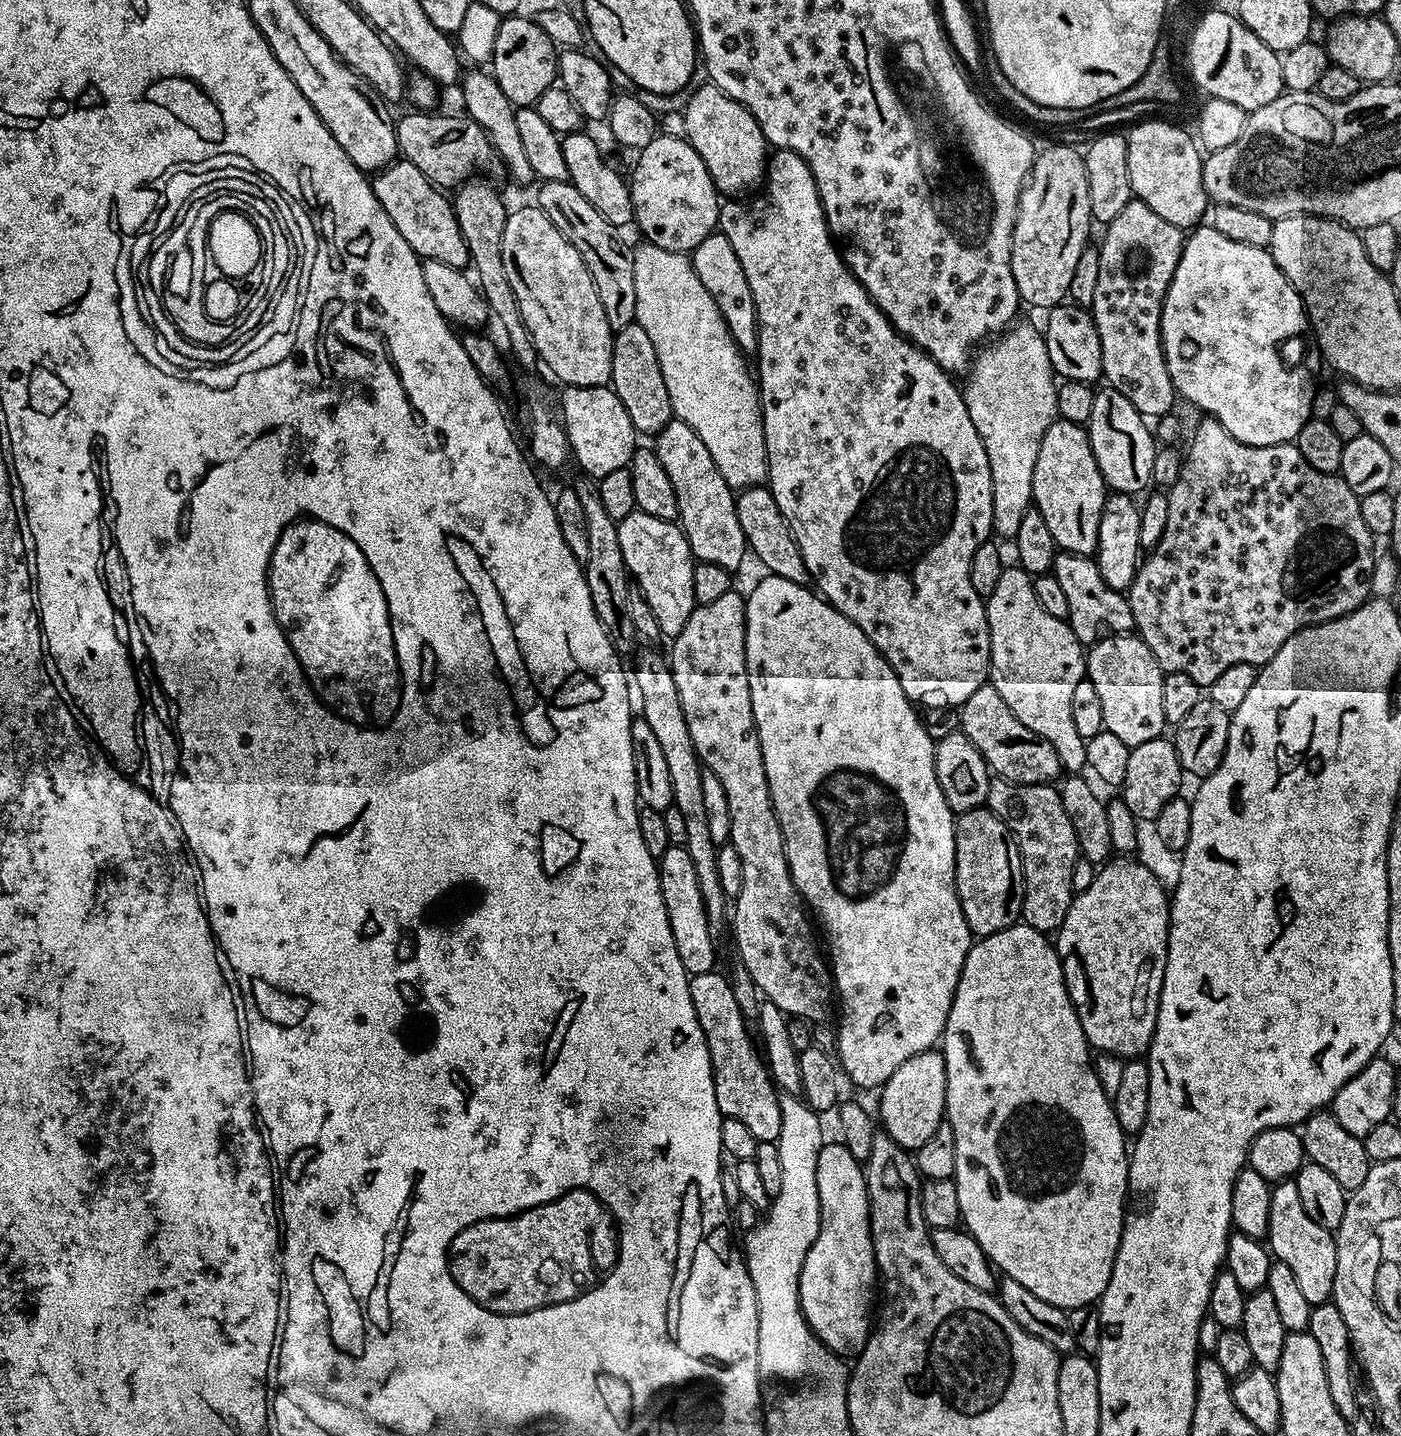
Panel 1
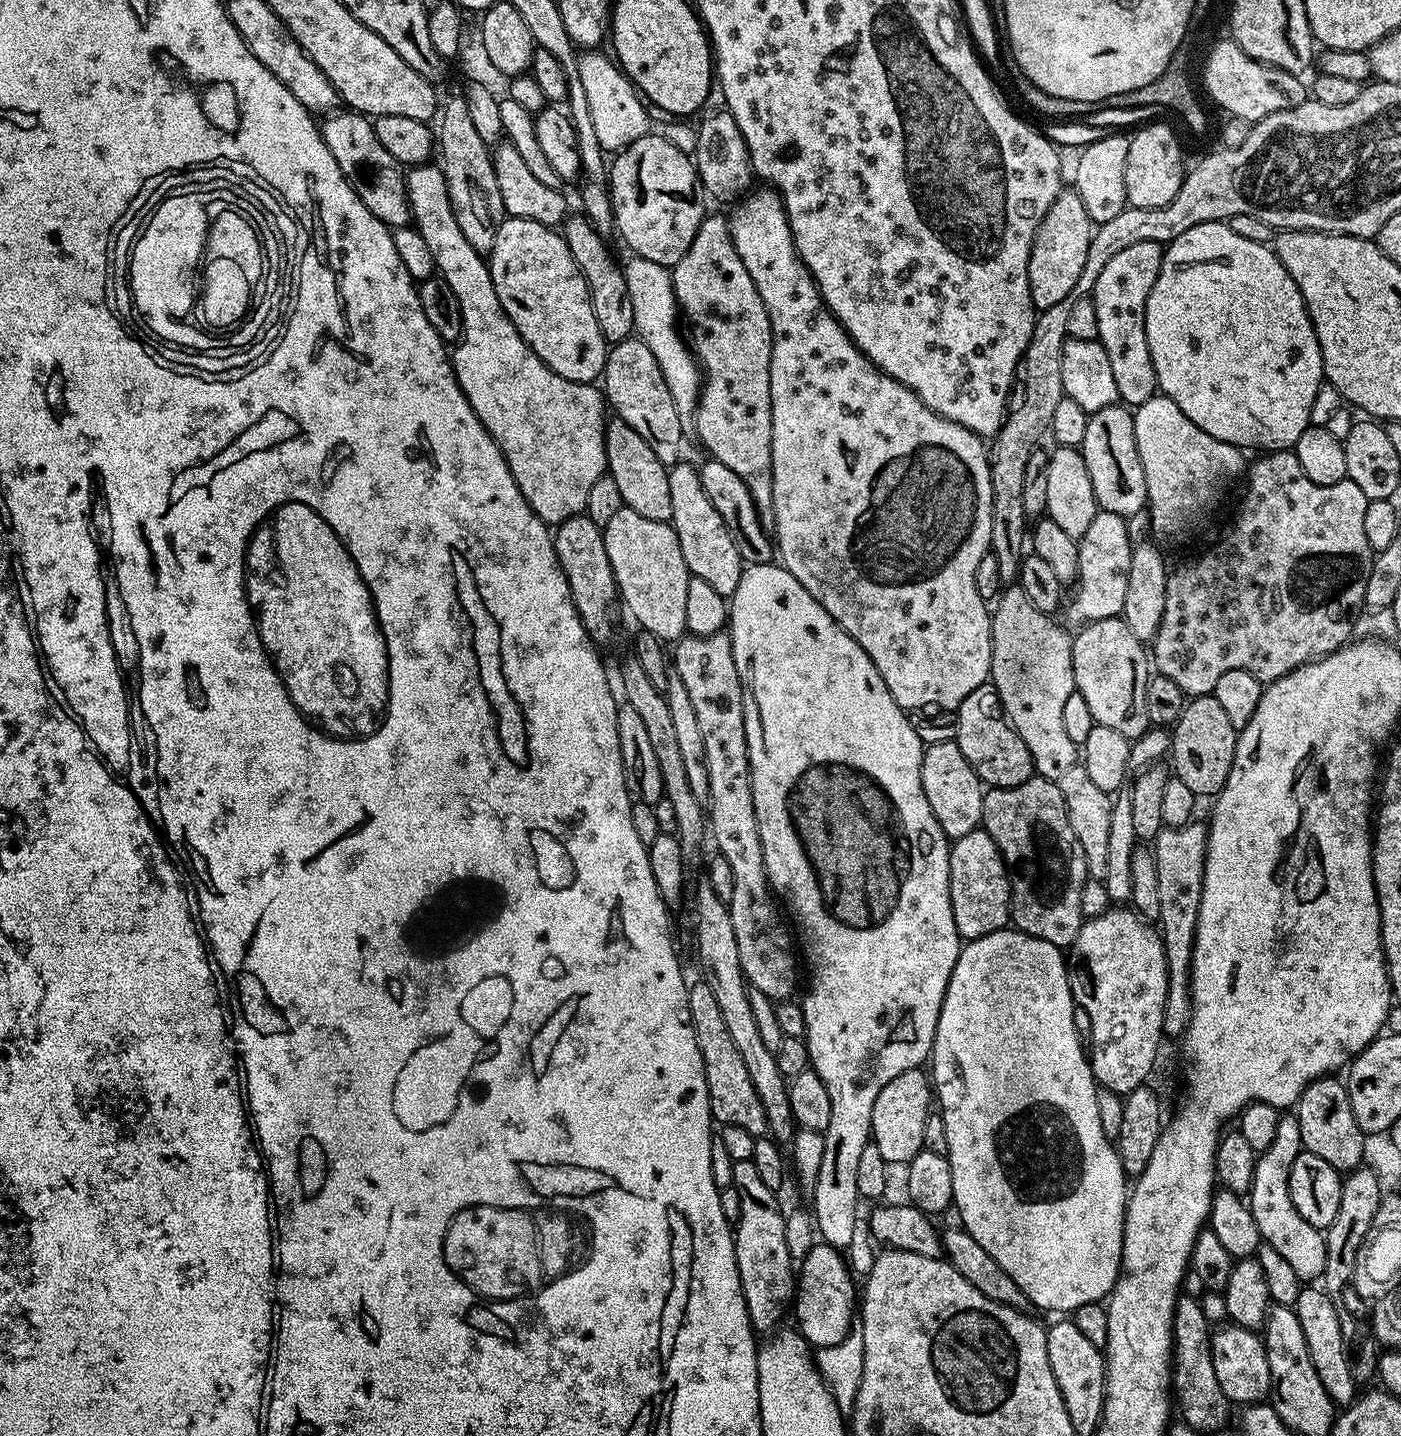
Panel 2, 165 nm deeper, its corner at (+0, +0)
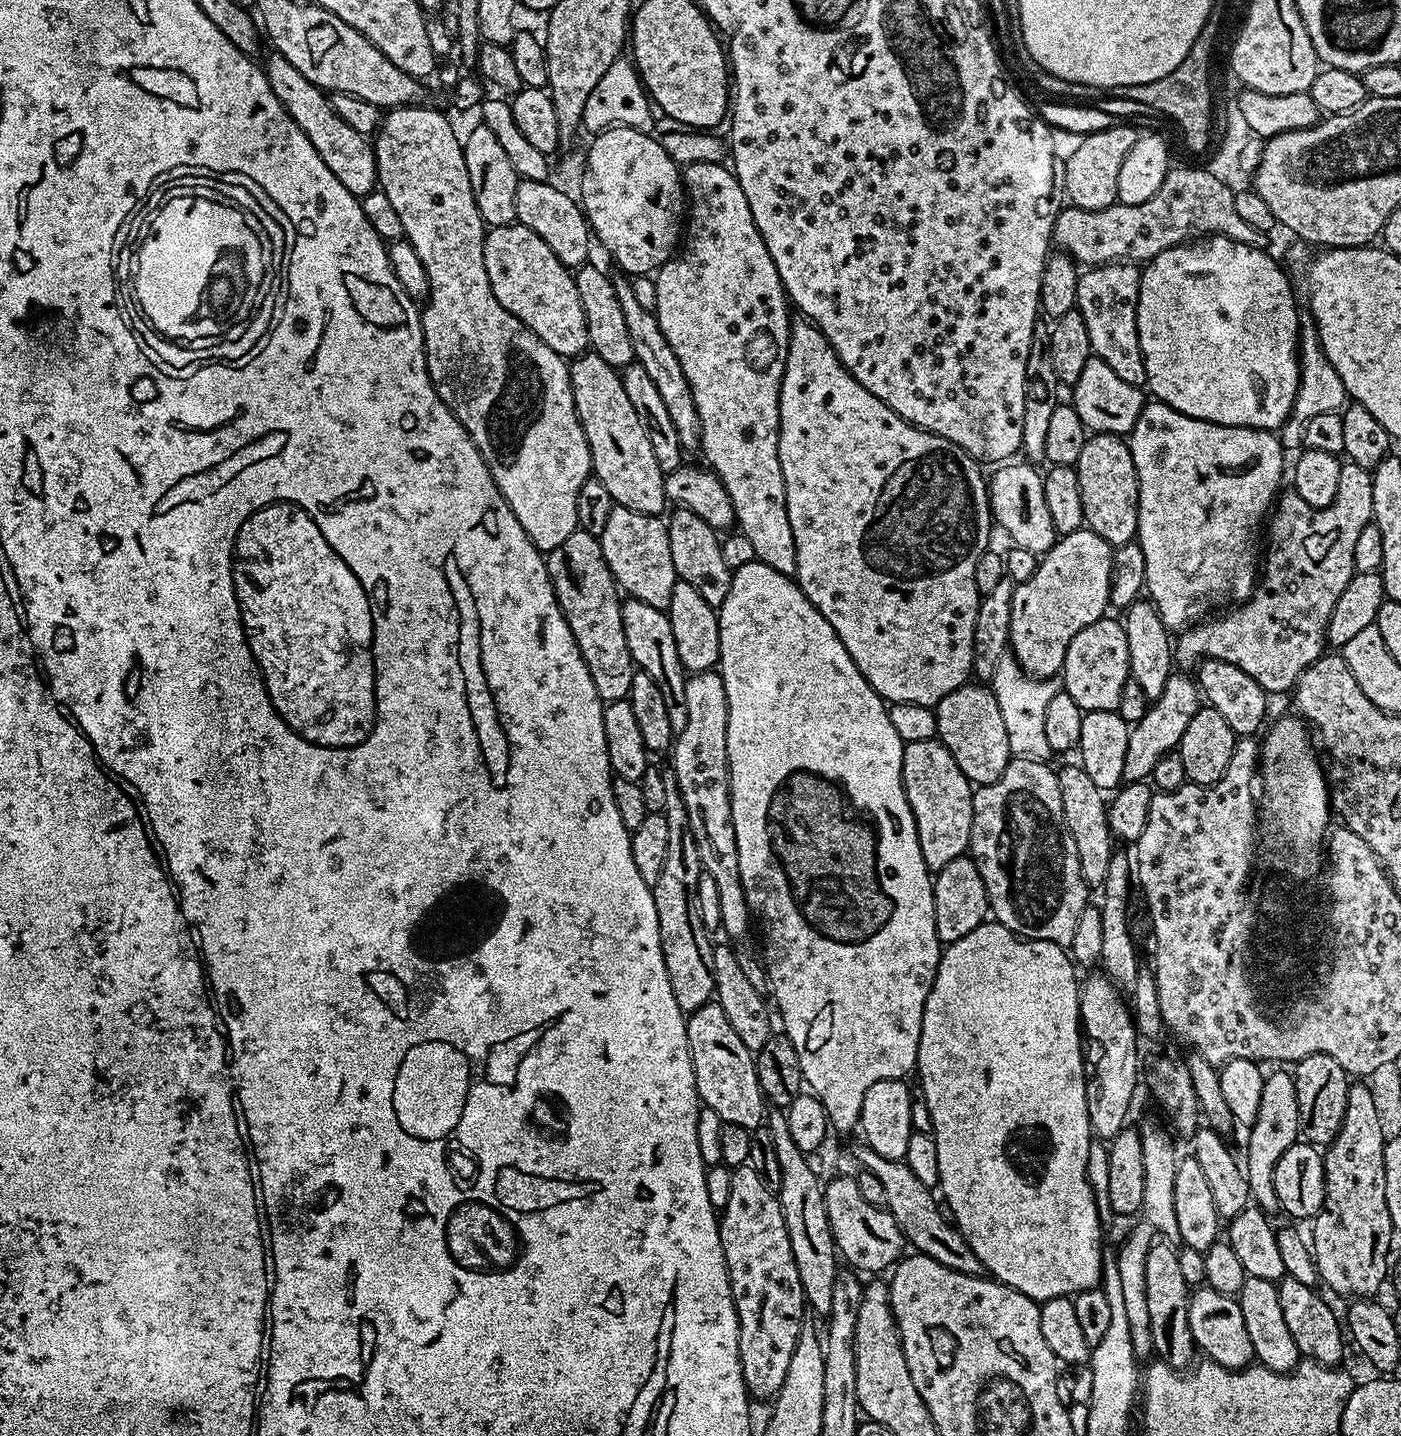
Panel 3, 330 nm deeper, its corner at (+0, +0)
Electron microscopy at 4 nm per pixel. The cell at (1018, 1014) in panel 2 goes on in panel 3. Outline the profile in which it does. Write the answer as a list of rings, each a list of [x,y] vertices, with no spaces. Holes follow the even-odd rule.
[[[995,922],[979,924],[974,930],[970,930],[970,934],[966,934],[966,938],[943,949],[936,981],[926,998],[922,1014],[922,1034],[916,1055],[915,1071],[920,1072],[919,1091],[930,1110],[931,1135],[935,1137],[937,1144],[939,1195],[956,1227],[964,1235],[966,1242],[970,1242],[970,1250],[974,1250],[974,1254],[978,1254],[978,1258],[984,1263],[987,1275],[1037,1302],[1053,1300],[1059,1296],[1075,1297],[1077,1292],[1097,1287],[1102,1280],[1102,1221],[1096,1209],[1092,1187],[1086,1178],[1086,1154],[1090,1154],[1094,1137],[1086,1110],[1088,1081],[1086,1060],[1084,1064],[1084,1052],[1080,1049],[1080,984],[1076,980],[1076,971],[1077,965],[1061,945],[1049,940],[1025,940],[1006,926]]]

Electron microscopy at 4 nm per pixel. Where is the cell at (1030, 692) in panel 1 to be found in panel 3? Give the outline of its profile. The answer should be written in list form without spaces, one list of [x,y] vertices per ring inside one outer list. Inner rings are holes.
[[[1006,654],[1002,662],[998,662],[998,670],[992,675],[990,687],[998,698],[998,710],[1002,710],[1002,722],[1006,725],[1006,738],[1010,738],[1013,757],[1021,756],[1045,762],[1053,759],[1052,747],[1046,739],[1046,706],[1058,691],[1057,685],[1052,683],[1048,678],[1028,675],[1011,654]]]

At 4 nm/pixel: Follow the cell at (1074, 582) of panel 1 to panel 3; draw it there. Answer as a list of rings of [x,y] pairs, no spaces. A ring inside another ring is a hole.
[[[1008,462],[997,470],[987,481],[988,485],[988,507],[992,510],[992,518],[997,529],[1000,528],[1012,539],[1011,543],[1022,550],[1030,550],[1037,558],[1049,552],[1056,545],[1058,534],[1054,530],[1054,522],[1050,519],[1050,509],[1046,507],[1046,490],[1044,489],[1044,478],[1041,469],[1031,463],[1016,464]]]

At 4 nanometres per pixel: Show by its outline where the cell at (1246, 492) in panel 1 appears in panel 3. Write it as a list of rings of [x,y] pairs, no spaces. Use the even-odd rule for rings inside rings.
[[[1351,462],[1341,467],[1338,494],[1330,506],[1315,508],[1302,502],[1296,491],[1281,491],[1266,524],[1268,549],[1265,552],[1263,549],[1262,571],[1251,596],[1239,606],[1220,614],[1225,616],[1220,616],[1217,620],[1205,618],[1179,633],[1174,640],[1175,667],[1180,670],[1192,670],[1204,660],[1230,662],[1230,666],[1246,670],[1246,674],[1250,674],[1250,678],[1254,678],[1254,682],[1258,682],[1258,686],[1262,686],[1265,692],[1291,693],[1301,674],[1319,656],[1325,655],[1330,614],[1334,614],[1334,606],[1338,606],[1342,590],[1346,590],[1356,572],[1354,546],[1358,542],[1362,526],[1373,523],[1373,506],[1372,472]]]

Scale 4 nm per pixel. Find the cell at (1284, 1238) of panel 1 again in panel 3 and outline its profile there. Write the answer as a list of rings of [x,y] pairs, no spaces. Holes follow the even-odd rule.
[[[1271,1072],[1267,1073],[1262,1086],[1262,1103],[1258,1105],[1258,1118],[1247,1129],[1248,1132],[1248,1157],[1243,1157],[1242,1167],[1250,1194],[1255,1207],[1261,1208],[1269,1214],[1281,1211],[1278,1202],[1278,1190],[1274,1190],[1274,1170],[1278,1166],[1278,1158],[1290,1150],[1292,1144],[1301,1139],[1300,1119],[1298,1118],[1298,1094],[1293,1073]]]

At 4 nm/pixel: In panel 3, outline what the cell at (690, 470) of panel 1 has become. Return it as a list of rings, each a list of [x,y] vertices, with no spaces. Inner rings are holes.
[[[679,506],[671,509],[672,517],[667,517],[668,537],[670,538],[670,554],[674,557],[674,570],[679,579],[690,582],[710,606],[719,609],[722,602],[726,602],[726,594],[730,594],[733,569],[728,568],[728,560],[720,549],[720,540],[717,529],[702,522],[698,514]]]

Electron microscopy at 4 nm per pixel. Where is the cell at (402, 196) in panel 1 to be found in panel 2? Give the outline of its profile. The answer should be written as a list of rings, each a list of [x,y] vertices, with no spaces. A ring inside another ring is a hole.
[[[353,110],[340,111],[325,115],[318,124],[330,154],[334,154],[334,162],[338,162],[338,170],[342,170],[370,214],[378,217],[389,229],[409,227],[408,185],[402,166],[393,156],[386,154],[382,142],[378,142],[378,134],[374,134],[372,120],[368,116]]]

